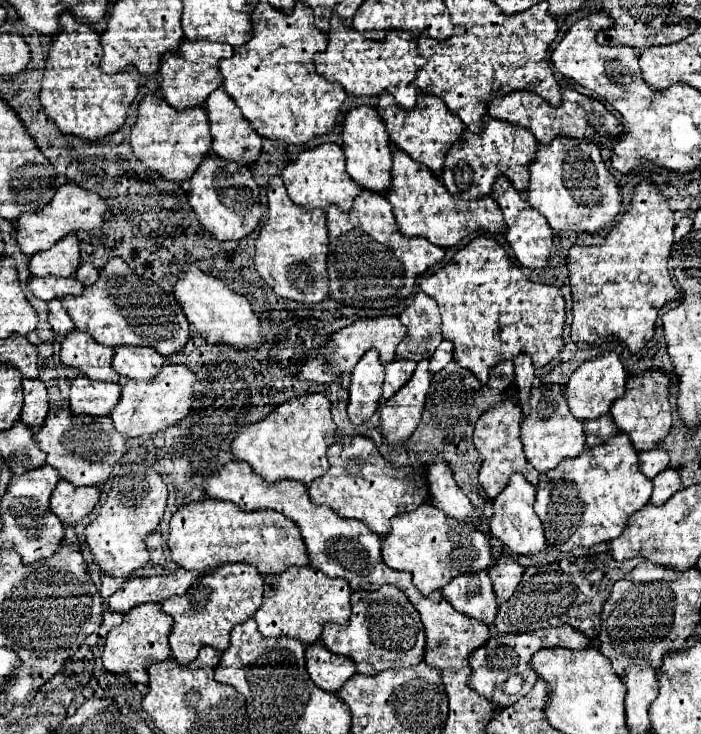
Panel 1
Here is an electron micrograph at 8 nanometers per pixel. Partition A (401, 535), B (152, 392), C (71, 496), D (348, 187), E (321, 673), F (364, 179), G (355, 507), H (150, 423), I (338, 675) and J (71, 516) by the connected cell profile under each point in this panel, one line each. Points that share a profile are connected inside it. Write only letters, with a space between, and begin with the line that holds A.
A
B H
C J
D
E I
F
G

